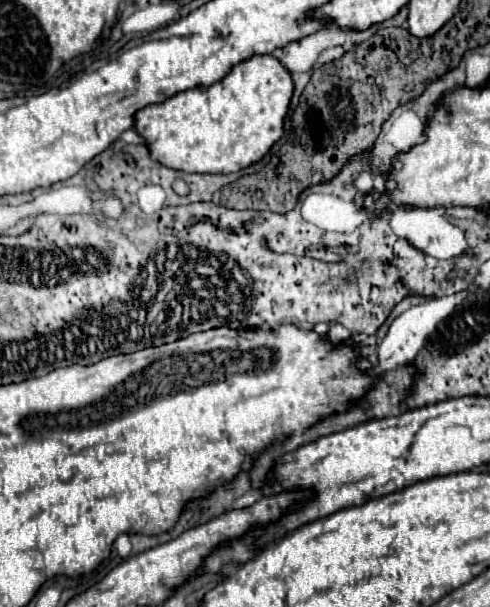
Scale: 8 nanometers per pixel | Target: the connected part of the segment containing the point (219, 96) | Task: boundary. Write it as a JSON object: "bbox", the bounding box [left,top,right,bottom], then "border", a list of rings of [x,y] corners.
{"bbox":[134,55,294,173],"border":[[[254,55],[254,57],[248,57],[246,61],[240,61],[238,65],[234,65],[226,77],[222,77],[218,83],[210,85],[210,87],[196,87],[196,89],[190,89],[190,91],[184,91],[184,93],[178,93],[170,99],[166,99],[164,103],[158,103],[158,105],[148,105],[144,109],[140,109],[138,113],[134,113],[134,129],[136,133],[144,139],[148,151],[150,151],[150,157],[156,159],[158,163],[170,167],[170,169],[176,169],[176,171],[184,171],[184,173],[232,173],[232,171],[240,171],[256,161],[260,161],[268,151],[270,147],[282,137],[284,133],[284,117],[288,113],[288,105],[290,105],[290,97],[292,97],[292,91],[294,91],[294,85],[292,85],[292,77],[290,73],[286,71],[286,67],[272,55]]]}

